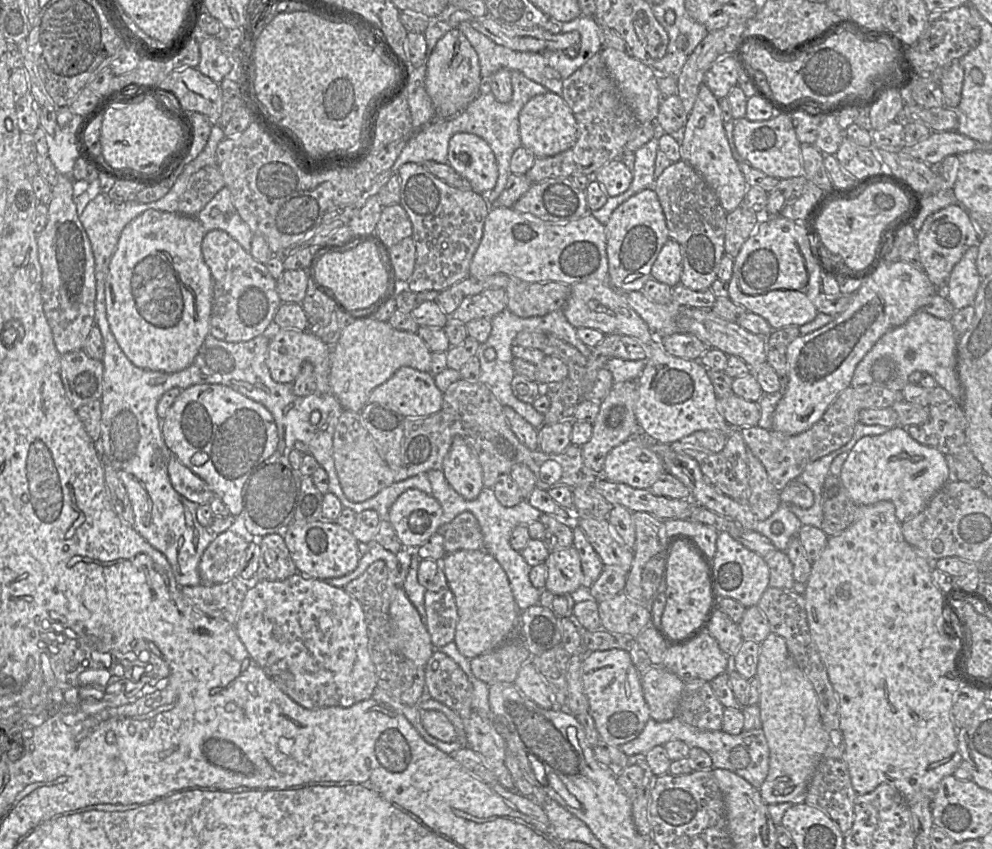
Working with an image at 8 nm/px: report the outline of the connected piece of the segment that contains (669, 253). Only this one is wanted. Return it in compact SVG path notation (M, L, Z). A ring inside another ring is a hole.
M669 239L661 249L651 269L651 278L669 285L680 284L682 273L682 254L680 245Z

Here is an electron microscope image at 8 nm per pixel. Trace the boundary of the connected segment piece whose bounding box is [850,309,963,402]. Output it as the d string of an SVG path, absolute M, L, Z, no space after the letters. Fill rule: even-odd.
M920 309L915 312L904 324L888 331L874 344L870 351L867 352L863 359L857 364L850 386L857 387L876 383L871 374L873 364L880 358L890 358L896 364L895 375L888 382L878 384L885 384L884 386L889 389L901 391L902 388L908 383L908 376L913 372L919 371L932 376L935 379L937 386L944 388L956 400L961 402L963 392L957 375L958 338L959 334L954 329L950 320L936 318Z

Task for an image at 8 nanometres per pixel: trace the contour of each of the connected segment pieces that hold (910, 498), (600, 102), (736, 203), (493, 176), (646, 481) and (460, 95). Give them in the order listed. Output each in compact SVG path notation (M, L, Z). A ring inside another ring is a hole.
M902 426L889 428L883 434L860 438L848 451L839 478L856 505L890 501L901 523L921 512L949 481L943 454L915 441Z
M599 54L564 80L560 96L575 116L578 138L574 146L565 152L537 158L531 169L525 173L532 184L579 174L593 176L600 168L625 153L631 134L640 125Z
M704 84L682 132L679 134L681 160L691 165L715 192L722 207L729 213L742 205L745 193L750 187L739 164L733 158L720 108L720 100Z
M456 133L449 140L448 164L467 179L471 189L488 193L498 180L498 167L489 144L471 133Z
M629 438L625 442L614 447L606 456L602 472L598 476L603 476L607 480L619 482L629 485L634 488L650 489L652 484L659 478L665 471L662 459L649 448L649 446L640 438Z
M451 28L437 41L427 63L425 88L435 108L436 118L448 119L464 110L480 93L481 83L476 51L457 28Z

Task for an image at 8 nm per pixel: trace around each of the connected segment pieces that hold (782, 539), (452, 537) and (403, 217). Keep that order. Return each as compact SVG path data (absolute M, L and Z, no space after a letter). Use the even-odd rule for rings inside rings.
M781 504L779 508L767 519L758 521L755 531L767 537L778 551L785 551L792 537L796 536L802 527L801 521L791 511L790 505Z
M470 512L460 513L451 522L442 524L438 532L443 536L446 554L483 549L479 523Z
M400 204L382 208L375 231L384 244L389 247L407 237L411 237L413 228L405 209Z

